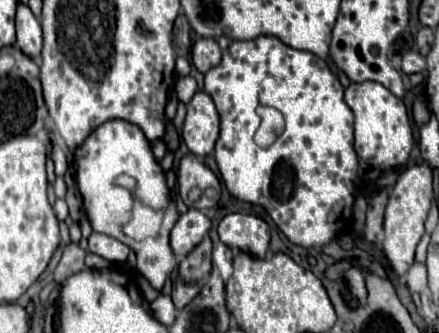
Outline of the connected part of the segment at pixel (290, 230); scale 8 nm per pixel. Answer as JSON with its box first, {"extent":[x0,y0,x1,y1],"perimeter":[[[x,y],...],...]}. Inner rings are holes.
{"extent":[205,36,358,248],"perimeter":[[[259,36],[255,40],[235,40],[229,44],[229,48],[223,52],[223,60],[219,66],[211,68],[207,74],[205,74],[205,92],[211,94],[215,106],[217,106],[217,112],[219,112],[219,118],[221,118],[221,134],[215,142],[215,160],[217,160],[217,166],[219,166],[219,172],[221,172],[221,178],[227,186],[227,190],[239,198],[239,200],[247,200],[251,204],[261,204],[269,216],[273,218],[273,222],[281,228],[281,232],[293,242],[293,244],[299,244],[299,246],[305,246],[305,248],[311,248],[311,246],[325,246],[329,244],[333,238],[337,238],[341,234],[341,230],[346,232],[350,227],[352,218],[352,208],[355,201],[355,192],[357,187],[358,177],[358,156],[353,148],[353,112],[351,108],[345,104],[345,98],[343,98],[343,86],[339,82],[339,78],[331,72],[331,68],[327,66],[325,60],[317,58],[313,52],[307,52],[307,50],[295,50],[287,44],[283,44],[279,38],[275,36]],[[259,104],[265,104],[265,106],[273,106],[277,108],[283,118],[285,118],[285,128],[283,132],[275,138],[275,142],[267,148],[261,148],[253,142],[253,134],[255,130],[259,128],[259,116],[257,116],[257,106]]]}

